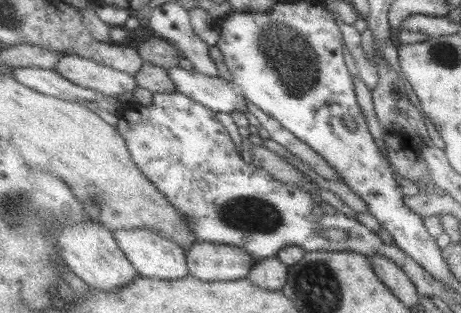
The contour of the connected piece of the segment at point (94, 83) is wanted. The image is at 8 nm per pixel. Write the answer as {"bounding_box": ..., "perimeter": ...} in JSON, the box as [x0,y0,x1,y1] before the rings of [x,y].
{"bounding_box":[56,54,139,97],"perimeter":[[[65,54],[56,64],[56,70],[85,88],[93,88],[109,96],[121,97],[139,86],[135,74],[79,55]]]}

